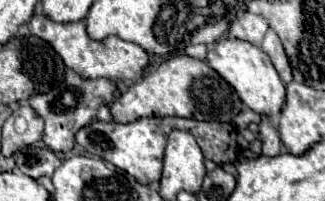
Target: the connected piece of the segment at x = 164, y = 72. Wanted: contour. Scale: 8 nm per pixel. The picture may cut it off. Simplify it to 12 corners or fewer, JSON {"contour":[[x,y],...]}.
{"contour":[[164,60],[110,104],[114,122],[232,122],[242,102],[204,60]]}

